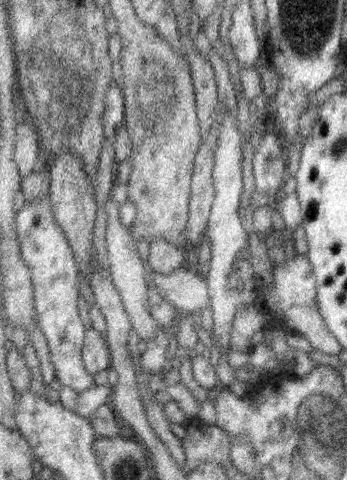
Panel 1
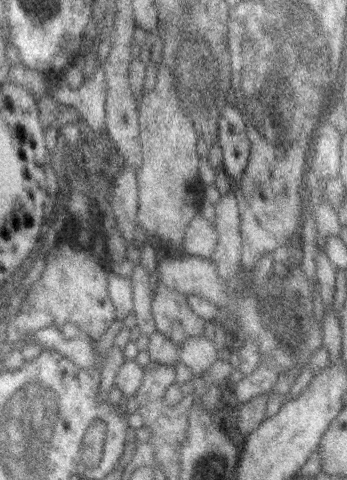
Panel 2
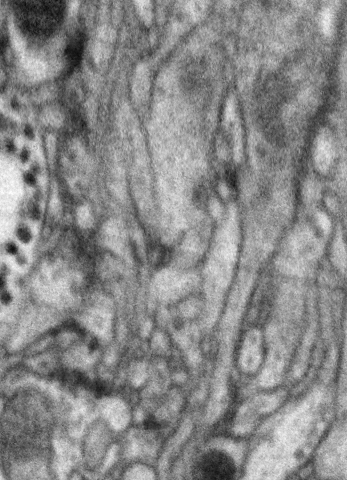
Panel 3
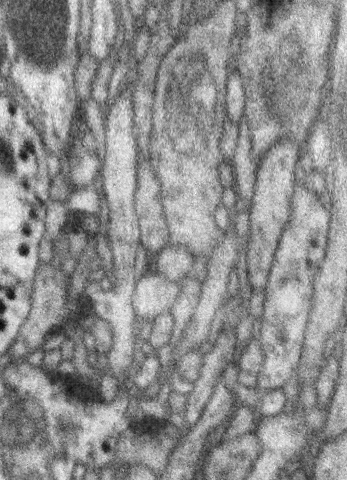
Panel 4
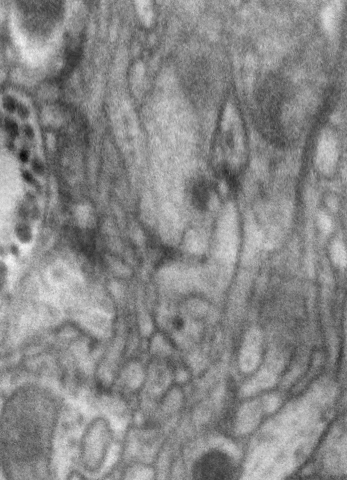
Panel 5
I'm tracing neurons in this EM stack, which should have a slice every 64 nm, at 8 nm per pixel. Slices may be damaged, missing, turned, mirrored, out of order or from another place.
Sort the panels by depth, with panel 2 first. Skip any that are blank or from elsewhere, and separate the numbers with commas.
2, 5, 3, 1, 4

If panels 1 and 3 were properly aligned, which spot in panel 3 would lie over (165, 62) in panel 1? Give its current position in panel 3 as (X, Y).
(181, 62)

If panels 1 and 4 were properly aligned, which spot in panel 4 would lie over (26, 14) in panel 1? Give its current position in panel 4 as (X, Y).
(320, 14)

